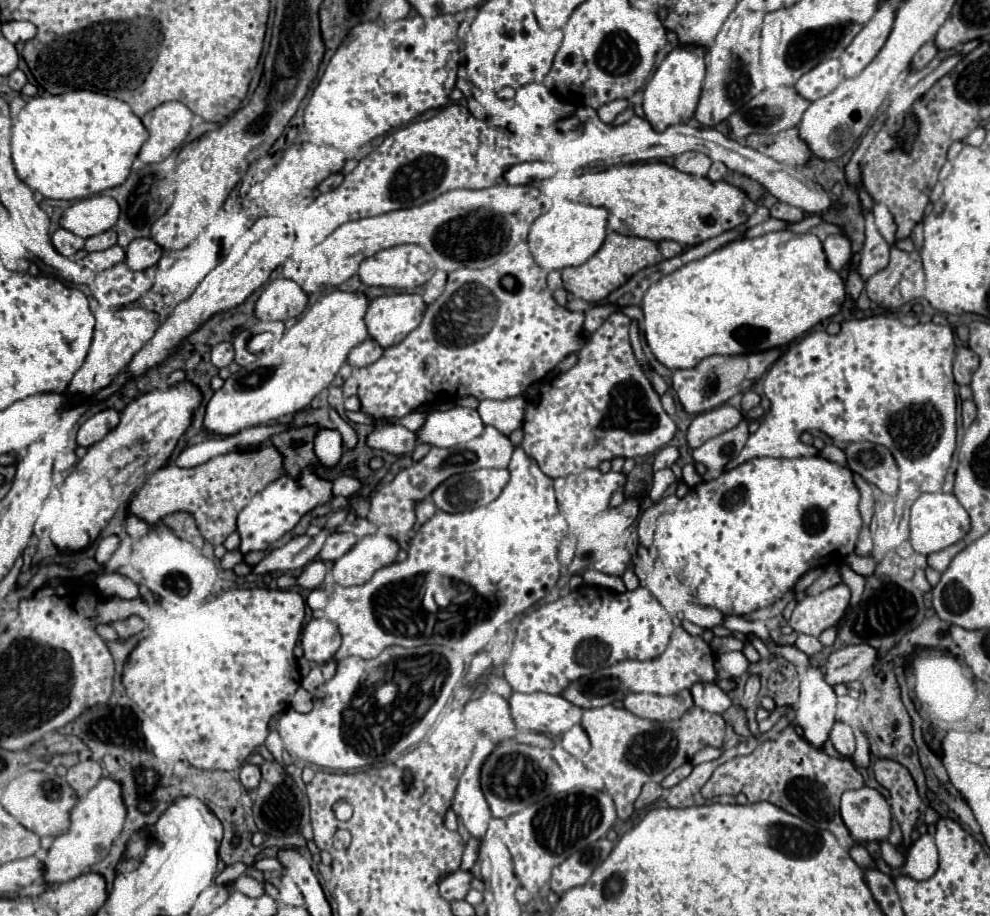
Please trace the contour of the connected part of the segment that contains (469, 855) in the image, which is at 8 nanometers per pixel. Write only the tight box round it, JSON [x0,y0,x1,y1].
[461,836,483,870]

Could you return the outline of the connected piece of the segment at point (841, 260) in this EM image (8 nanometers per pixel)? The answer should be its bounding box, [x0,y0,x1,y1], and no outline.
[823,234,851,270]

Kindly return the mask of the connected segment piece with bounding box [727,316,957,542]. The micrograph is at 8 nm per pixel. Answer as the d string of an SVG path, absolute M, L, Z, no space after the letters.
M871 316L861 320L843 322L841 332L831 336L823 330L811 332L791 346L769 370L763 390L771 402L763 424L755 434L749 436L741 454L727 464L727 470L735 468L757 456L773 458L799 458L807 456L807 446L799 440L803 432L821 430L835 442L875 442L883 444L895 456L901 468L901 484L905 496L897 496L895 520L891 524L891 536L895 542L909 538L909 510L915 502L915 494L921 492L941 492L945 474L949 470L955 452L955 380L953 380L953 356L955 338L949 326L939 324L917 324L903 326L899 318L893 316Z

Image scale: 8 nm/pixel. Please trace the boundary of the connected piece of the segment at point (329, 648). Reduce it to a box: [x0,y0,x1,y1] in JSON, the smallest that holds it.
[301,618,341,662]

